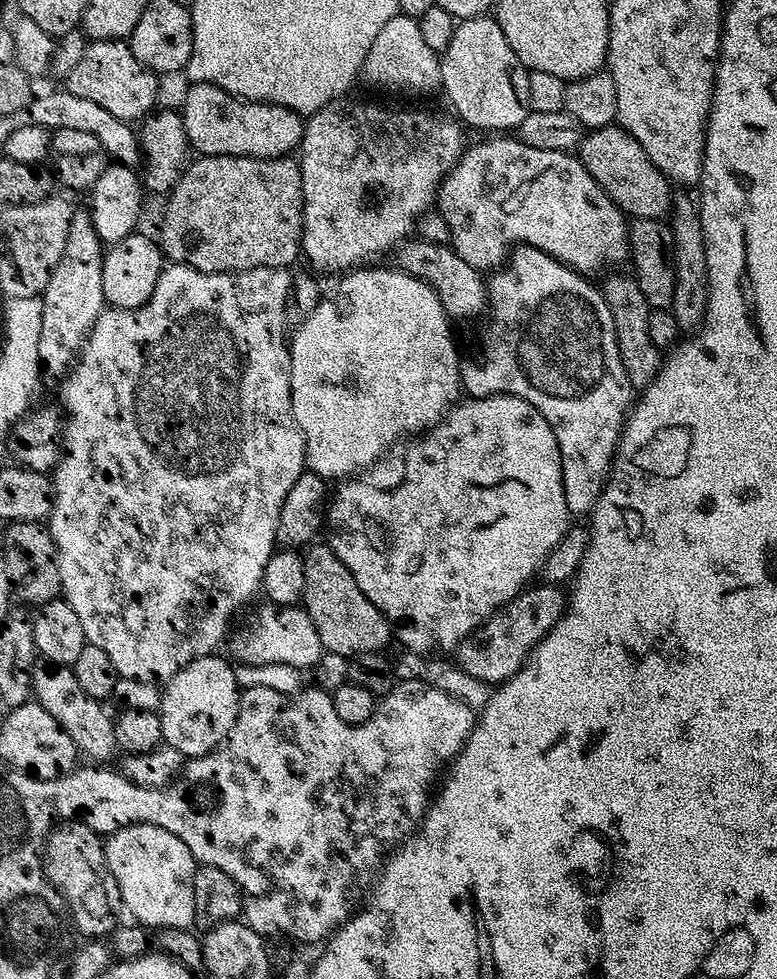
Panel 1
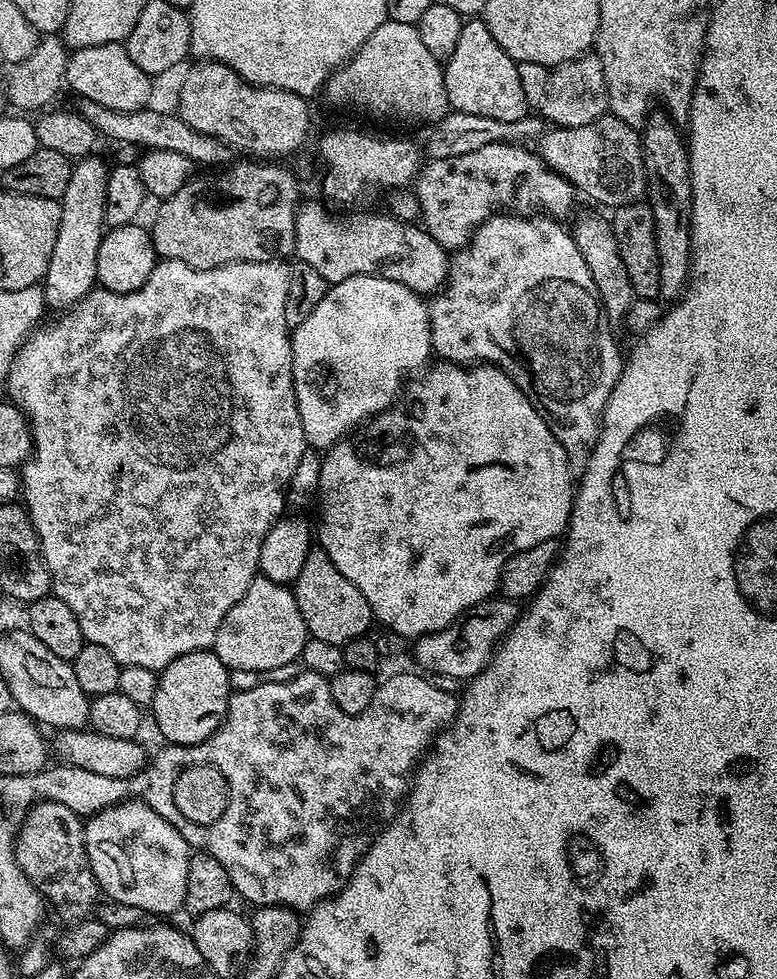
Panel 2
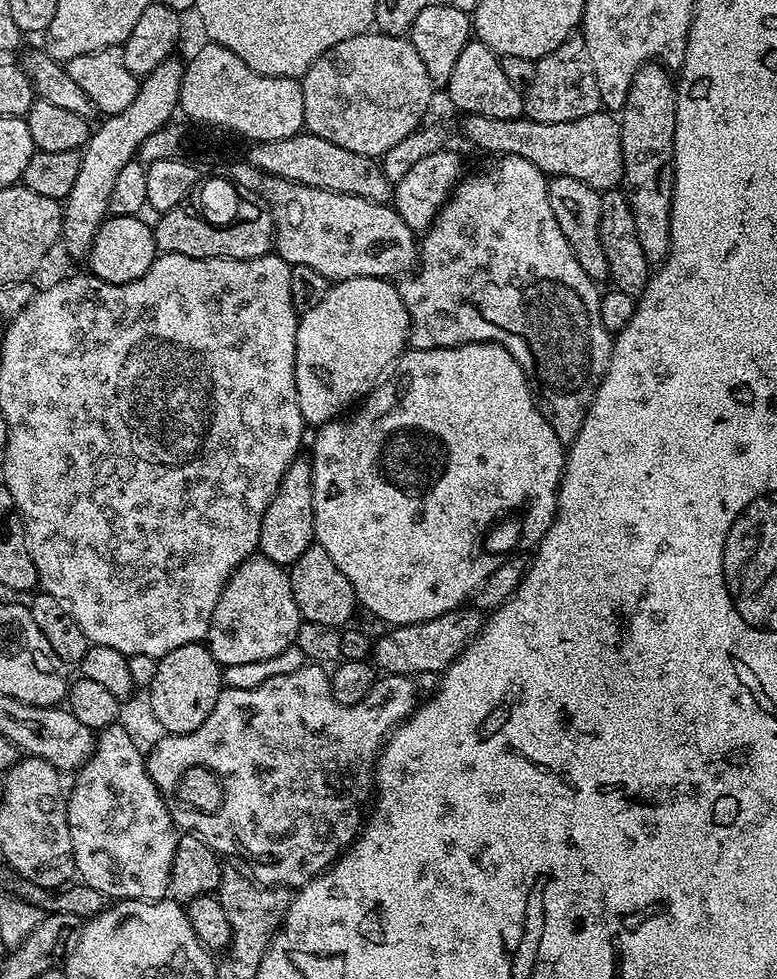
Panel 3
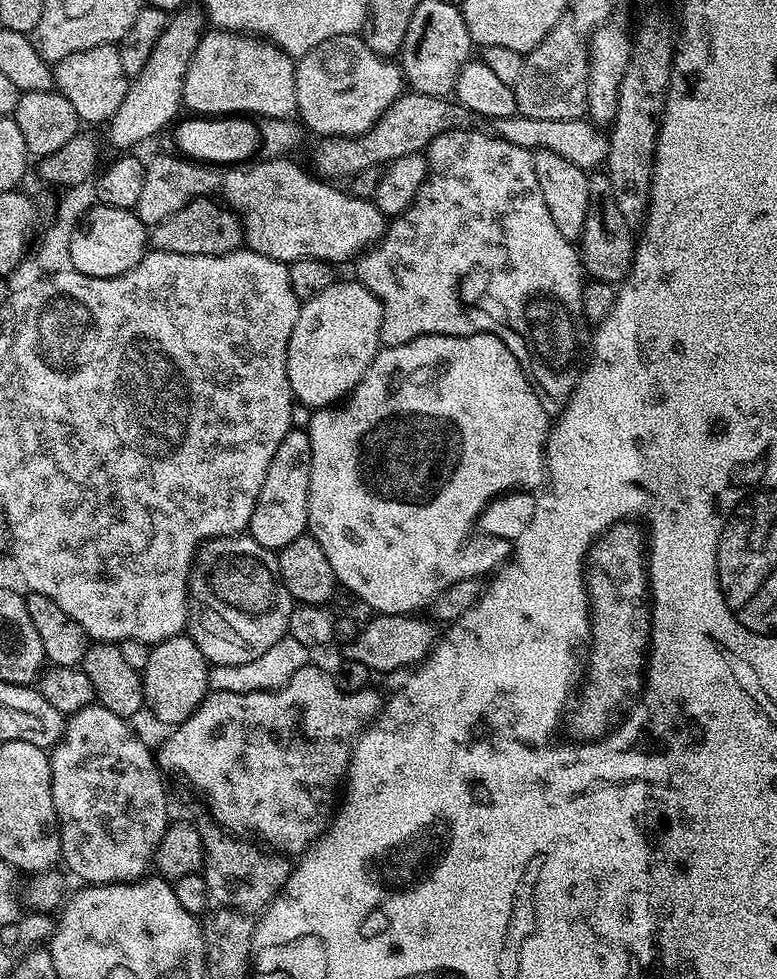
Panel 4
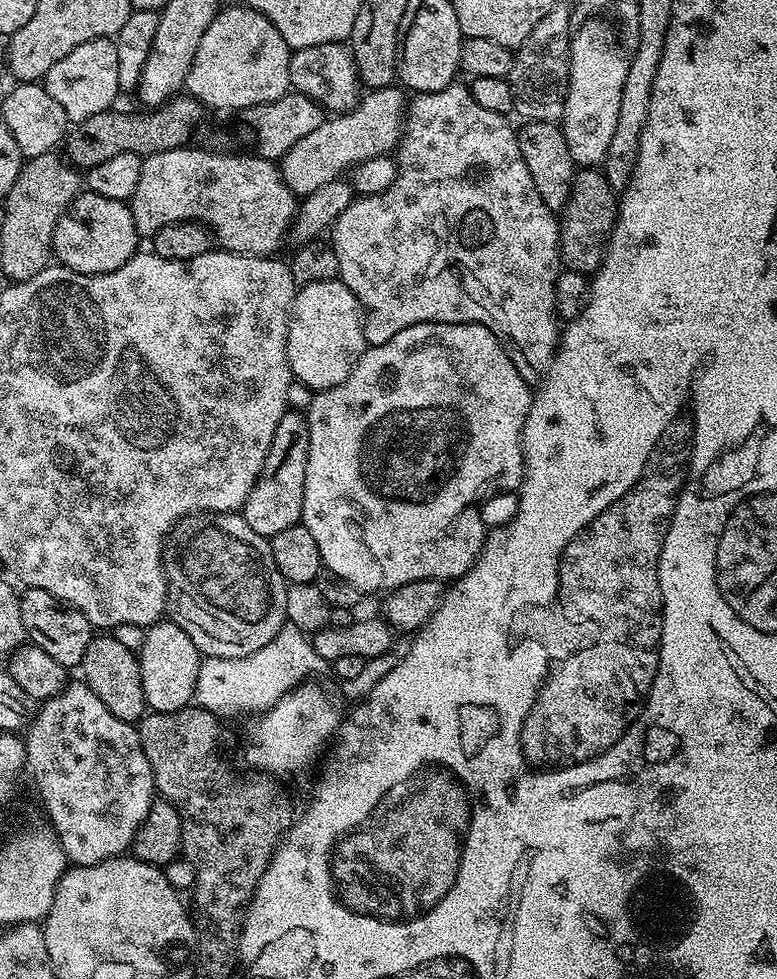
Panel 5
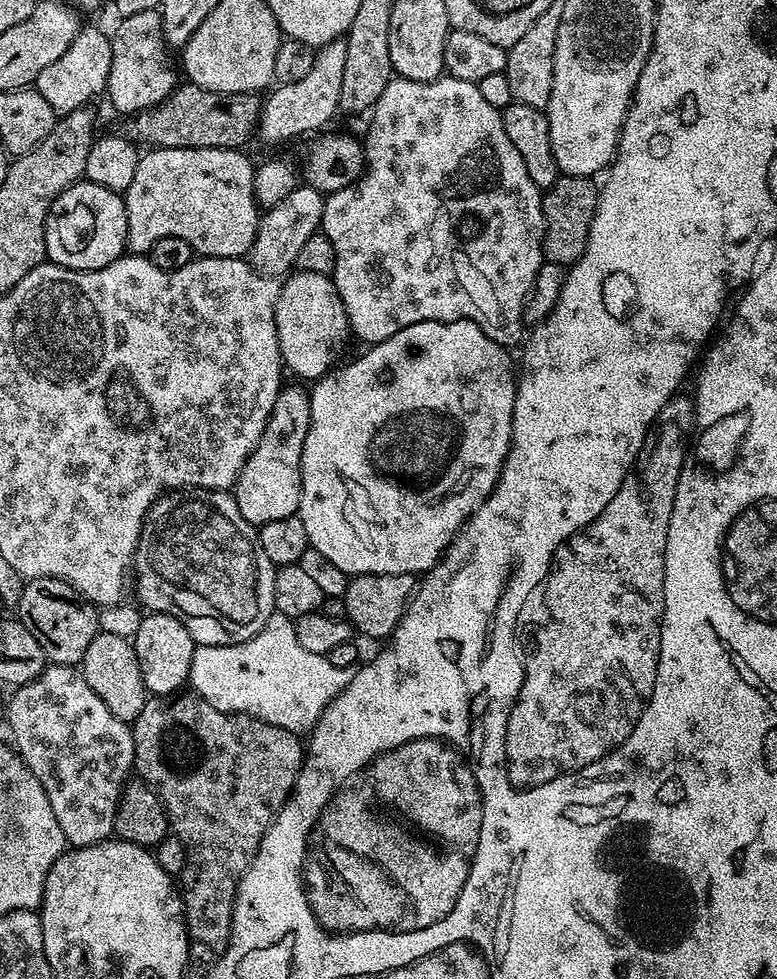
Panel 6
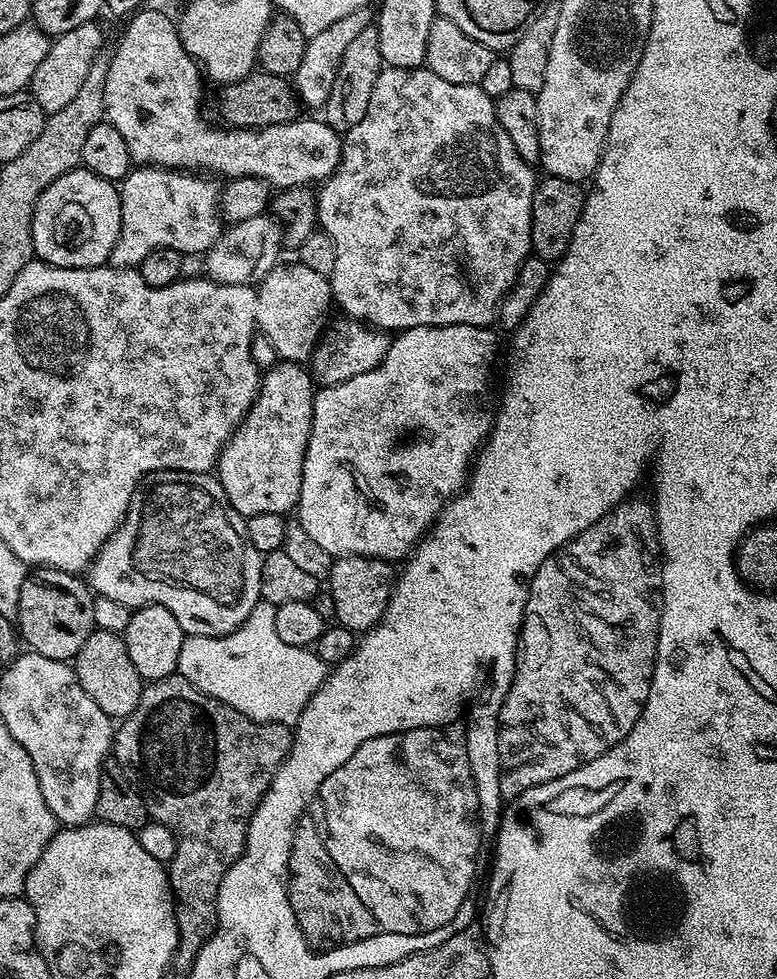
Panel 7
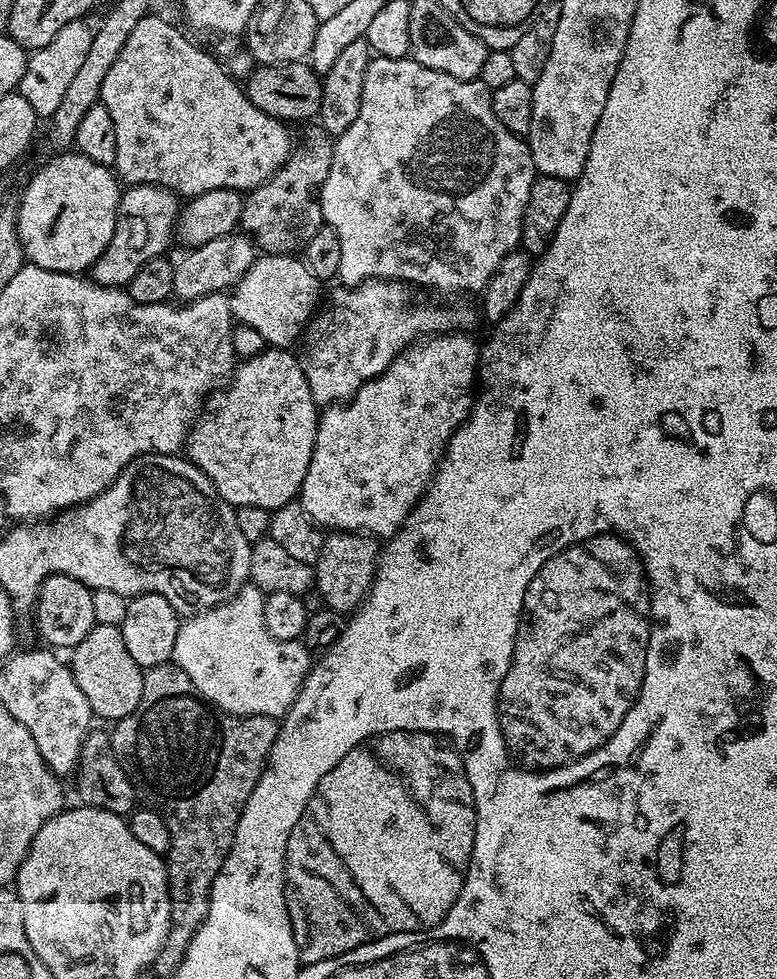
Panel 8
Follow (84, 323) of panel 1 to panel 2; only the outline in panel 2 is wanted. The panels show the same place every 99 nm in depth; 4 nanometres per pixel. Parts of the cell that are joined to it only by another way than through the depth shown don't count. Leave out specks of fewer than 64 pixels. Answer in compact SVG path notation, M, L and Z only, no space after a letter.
M100 154L77 159L72 165L66 194L62 194L60 199L58 242L54 242L54 254L50 254L48 269L42 281L44 302L49 309L74 308L77 302L86 298L86 294L97 287L98 246L106 231L104 207L109 171L109 165L104 165Z

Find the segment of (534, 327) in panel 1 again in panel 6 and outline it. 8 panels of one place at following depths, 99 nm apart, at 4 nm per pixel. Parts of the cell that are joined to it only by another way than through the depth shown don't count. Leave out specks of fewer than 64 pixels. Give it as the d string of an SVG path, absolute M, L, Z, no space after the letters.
M441 74L436 80L430 82L414 82L413 80L402 80L393 78L386 86L386 90L382 90L382 98L378 98L378 102L370 110L372 121L368 124L368 133L362 136L362 147L364 149L364 173L360 175L360 179L356 180L350 186L346 186L342 190L331 193L324 201L324 213L322 214L322 222L320 227L322 235L330 238L330 246L334 246L334 254L336 255L336 269L332 271L332 279L336 282L336 289L342 298L342 306L346 306L346 318L348 326L353 337L356 336L360 340L365 340L365 345L371 346L382 342L386 338L390 338L394 334L398 334L398 330L406 330L406 326L414 326L418 322L454 322L455 320L469 320L474 322L482 331L490 338L494 338L494 342L503 344L505 348L515 349L516 343L519 345L526 336L526 325L524 323L524 304L528 300L530 290L534 286L534 278L538 278L538 270L546 263L544 258L544 201L542 199L542 189L534 186L534 181L530 179L530 173L526 170L526 165L522 163L522 158L518 155L518 150L514 150L514 145L510 142L510 137L506 135L506 126L502 126L501 109L490 106L490 102L486 102L486 98L482 98L482 90L478 90L478 86L474 82L466 82L462 78L454 78L447 74Z

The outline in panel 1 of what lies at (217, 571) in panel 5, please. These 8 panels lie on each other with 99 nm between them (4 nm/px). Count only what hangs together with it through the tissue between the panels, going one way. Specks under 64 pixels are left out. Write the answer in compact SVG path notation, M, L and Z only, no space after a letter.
M267 607L257 610L245 632L231 637L232 652L237 656L235 659L242 664L285 664L301 670L315 666L325 651L318 638L318 630L314 630L314 622L310 622L303 607Z

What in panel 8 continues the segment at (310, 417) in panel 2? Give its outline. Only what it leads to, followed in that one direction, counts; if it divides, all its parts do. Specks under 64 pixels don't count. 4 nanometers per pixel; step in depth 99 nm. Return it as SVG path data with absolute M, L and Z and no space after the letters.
M257 255L256 260L242 274L230 292L232 314L248 328L253 328L273 348L291 349L303 337L308 321L312 319L322 300L321 281L310 274L303 259L295 255Z

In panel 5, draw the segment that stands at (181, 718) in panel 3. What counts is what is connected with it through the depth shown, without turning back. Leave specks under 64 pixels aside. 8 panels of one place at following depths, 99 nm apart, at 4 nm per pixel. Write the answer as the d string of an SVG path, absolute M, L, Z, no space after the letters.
M161 618L144 629L144 641L139 652L142 670L142 690L148 708L154 712L177 712L189 707L196 695L198 670L202 653L190 642L190 634L170 618Z

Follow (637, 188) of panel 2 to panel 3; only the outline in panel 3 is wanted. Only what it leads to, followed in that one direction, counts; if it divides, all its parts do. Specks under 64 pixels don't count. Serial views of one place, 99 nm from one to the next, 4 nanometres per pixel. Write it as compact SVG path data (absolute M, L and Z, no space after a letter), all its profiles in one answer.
M601 110L594 114L586 114L586 118L574 118L574 122L534 122L524 116L518 118L490 118L489 116L465 115L464 136L473 140L484 152L496 152L501 156L517 156L526 158L526 162L534 162L538 170L549 177L569 176L578 178L578 182L586 182L586 186L597 190L612 190L624 179L624 163L622 162L622 134L620 121L613 113Z

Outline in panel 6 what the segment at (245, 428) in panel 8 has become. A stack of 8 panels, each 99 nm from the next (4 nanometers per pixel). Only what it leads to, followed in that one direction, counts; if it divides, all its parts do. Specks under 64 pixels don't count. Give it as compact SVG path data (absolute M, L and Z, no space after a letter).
M299 383L281 387L274 402L272 417L266 422L258 446L242 466L234 485L234 495L242 518L253 526L266 522L278 522L278 518L290 518L300 510L302 490L302 446L306 442L306 430L310 430L310 395L299 388Z

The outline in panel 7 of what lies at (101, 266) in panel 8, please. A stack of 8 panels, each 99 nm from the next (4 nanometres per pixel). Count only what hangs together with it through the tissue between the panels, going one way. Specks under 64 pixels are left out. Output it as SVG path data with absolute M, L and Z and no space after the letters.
M136 166L124 177L119 190L120 233L110 257L111 267L139 269L142 258L159 248L178 250L188 258L199 257L218 242L222 188L215 179L179 168Z

